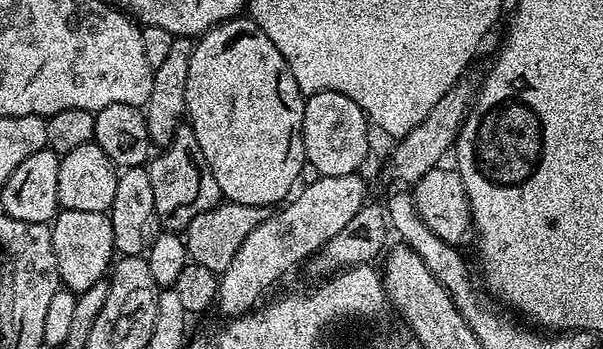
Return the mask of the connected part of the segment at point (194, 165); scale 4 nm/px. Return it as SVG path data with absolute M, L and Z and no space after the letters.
M187 123L180 124L172 142L163 146L147 162L146 168L150 175L150 188L154 190L156 217L168 217L163 225L165 230L182 231L182 219L191 221L194 207L206 207L206 203L221 204L218 179L214 179L205 165L202 147L198 147L198 135L194 135L191 125Z

